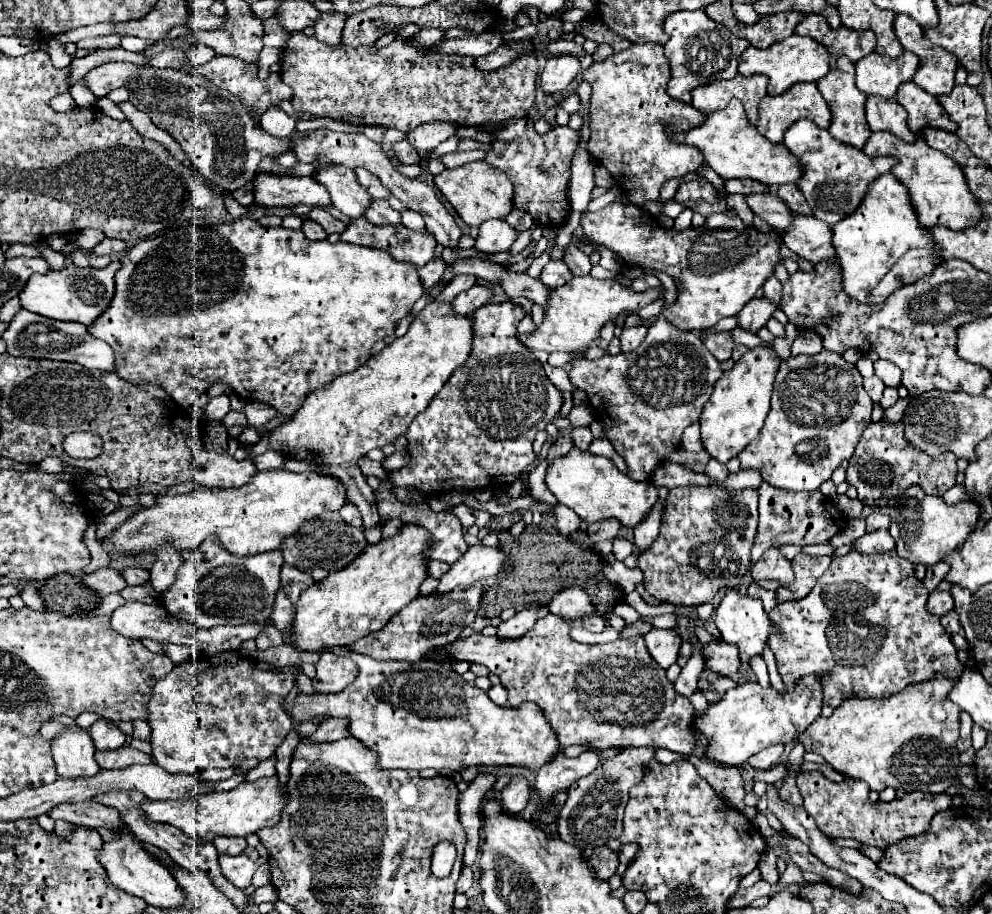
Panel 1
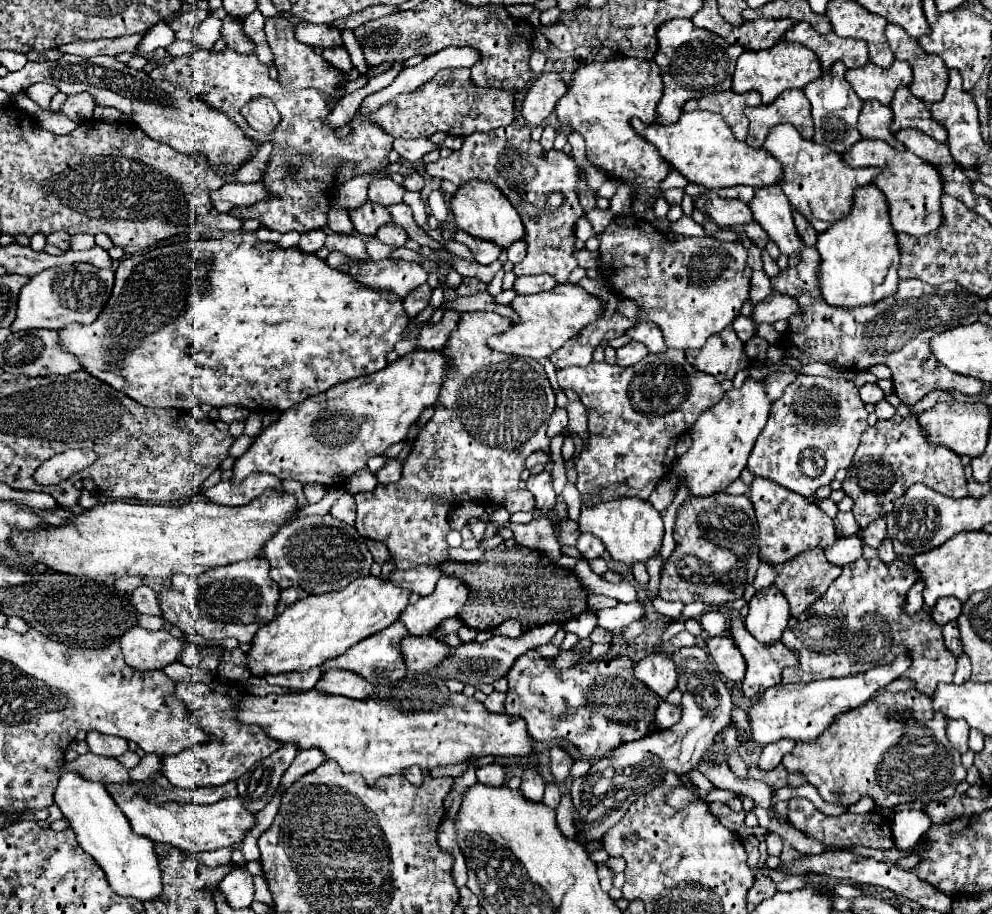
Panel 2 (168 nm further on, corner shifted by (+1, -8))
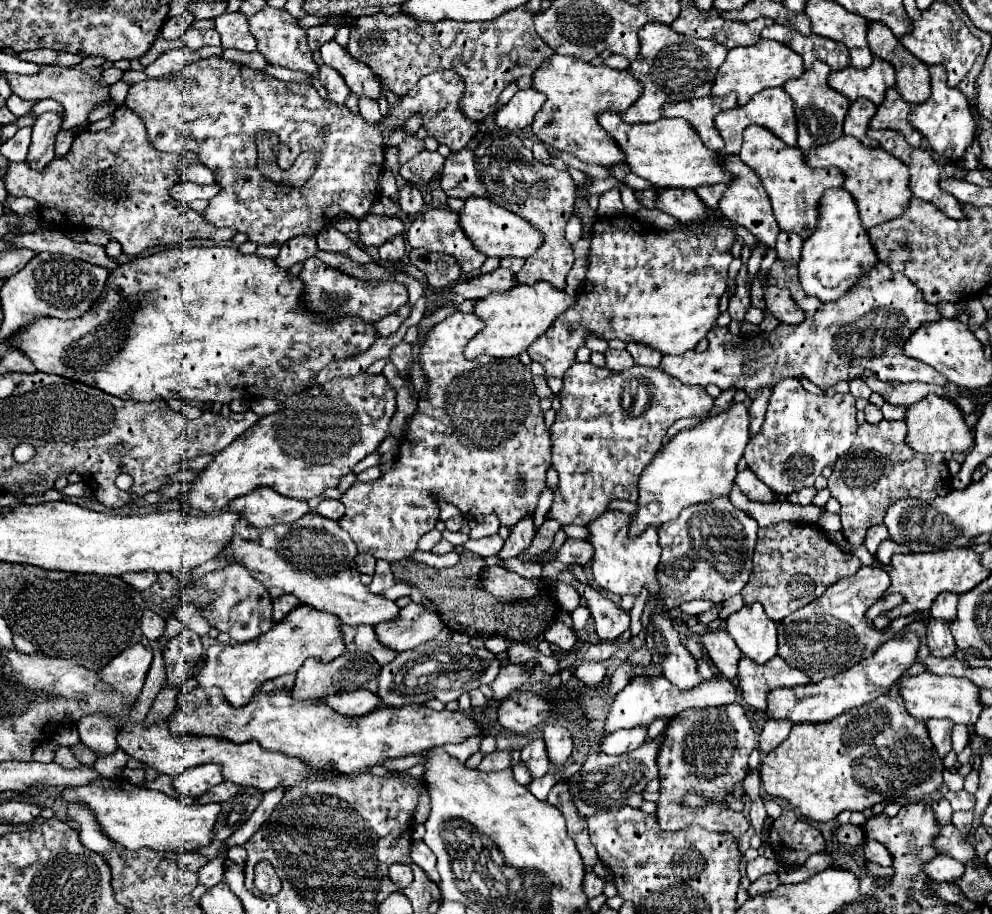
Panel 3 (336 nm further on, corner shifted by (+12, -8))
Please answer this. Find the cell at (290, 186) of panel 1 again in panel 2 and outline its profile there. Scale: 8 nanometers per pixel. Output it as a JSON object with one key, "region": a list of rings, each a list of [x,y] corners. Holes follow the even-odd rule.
{"region":[[[235,182],[235,184],[223,184],[219,190],[211,194],[211,198],[227,200],[233,202],[235,206],[251,206],[257,204],[259,200],[271,200],[271,192],[267,192],[263,182],[255,182],[255,184]]]}

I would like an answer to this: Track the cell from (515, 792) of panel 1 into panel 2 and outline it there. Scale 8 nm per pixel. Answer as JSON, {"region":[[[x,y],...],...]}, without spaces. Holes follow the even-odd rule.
{"region":[[[525,768],[523,776],[521,776],[521,788],[519,790],[521,790],[525,800],[541,802],[543,790],[545,790],[545,782],[543,782],[543,778],[533,768]]]}

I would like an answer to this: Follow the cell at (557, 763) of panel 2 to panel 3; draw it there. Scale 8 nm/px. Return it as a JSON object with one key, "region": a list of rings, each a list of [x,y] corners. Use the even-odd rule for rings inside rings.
{"region":[[[544,726],[544,740],[548,748],[548,756],[554,764],[564,764],[572,752],[572,734],[566,726]]]}

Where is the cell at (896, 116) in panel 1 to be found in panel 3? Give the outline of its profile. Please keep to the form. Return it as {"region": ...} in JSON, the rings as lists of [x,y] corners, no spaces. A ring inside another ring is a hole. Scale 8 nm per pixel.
{"region":[[[866,98],[854,100],[850,104],[848,114],[846,114],[846,120],[844,120],[844,134],[858,138],[868,148],[878,148],[878,142],[876,140],[870,140],[866,136],[868,124],[870,124],[870,120],[872,120],[874,114],[876,114],[876,106],[870,100],[866,100]]]}

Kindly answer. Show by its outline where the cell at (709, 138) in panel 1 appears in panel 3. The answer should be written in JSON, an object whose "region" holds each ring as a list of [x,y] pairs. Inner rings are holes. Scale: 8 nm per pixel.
{"region":[[[602,112],[596,116],[598,124],[616,140],[624,152],[624,162],[636,176],[648,180],[656,190],[660,188],[696,188],[700,184],[728,184],[734,176],[720,168],[720,154],[700,144],[696,130],[680,118],[660,118],[650,124],[626,124],[616,112]]]}

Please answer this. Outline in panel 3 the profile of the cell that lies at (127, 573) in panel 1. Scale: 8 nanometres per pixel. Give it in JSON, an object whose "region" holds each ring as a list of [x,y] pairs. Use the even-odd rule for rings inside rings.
{"region":[[[146,610],[142,616],[142,632],[148,640],[160,640],[166,630],[166,620],[160,618],[156,612]]]}

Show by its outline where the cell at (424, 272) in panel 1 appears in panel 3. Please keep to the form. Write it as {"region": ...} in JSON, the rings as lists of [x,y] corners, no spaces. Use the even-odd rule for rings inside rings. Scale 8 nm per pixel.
{"region":[[[406,304],[398,312],[386,316],[384,320],[380,320],[380,324],[376,324],[376,336],[382,338],[382,336],[390,336],[392,332],[396,332],[400,328],[400,324],[408,318],[408,314],[410,314],[410,306]]]}

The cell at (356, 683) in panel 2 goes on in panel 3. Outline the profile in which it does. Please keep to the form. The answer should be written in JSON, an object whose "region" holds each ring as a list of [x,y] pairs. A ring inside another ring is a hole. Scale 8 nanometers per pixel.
{"region":[[[364,690],[340,692],[334,696],[328,696],[326,702],[334,712],[338,712],[340,716],[348,716],[348,718],[366,716],[368,712],[374,712],[380,706],[378,696],[372,692],[364,692]]]}

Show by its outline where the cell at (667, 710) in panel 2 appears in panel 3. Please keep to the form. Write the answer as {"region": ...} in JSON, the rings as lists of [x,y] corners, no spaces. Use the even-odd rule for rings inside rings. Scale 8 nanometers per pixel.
{"region":[[[632,728],[632,730],[618,730],[614,734],[608,734],[600,746],[602,752],[610,754],[610,756],[620,756],[620,754],[628,754],[636,748],[642,746],[646,738],[646,728]]]}

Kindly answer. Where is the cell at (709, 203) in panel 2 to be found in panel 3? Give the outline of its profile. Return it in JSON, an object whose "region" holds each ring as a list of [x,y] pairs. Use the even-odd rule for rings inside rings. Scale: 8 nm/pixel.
{"region":[[[664,188],[656,194],[656,208],[674,216],[678,222],[694,222],[706,216],[706,206],[694,190]]]}

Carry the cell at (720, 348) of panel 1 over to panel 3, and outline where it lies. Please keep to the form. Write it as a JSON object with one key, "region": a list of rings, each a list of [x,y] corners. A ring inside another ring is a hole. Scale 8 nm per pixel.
{"region":[[[780,260],[774,262],[766,280],[768,284],[778,284],[792,292],[794,302],[806,314],[802,324],[778,324],[772,332],[760,332],[756,336],[736,336],[728,326],[714,326],[708,332],[708,350],[688,350],[682,356],[664,356],[660,364],[662,370],[682,384],[716,384],[720,390],[744,390],[752,398],[750,434],[760,432],[772,386],[782,378],[806,378],[822,390],[840,380],[854,380],[862,376],[864,370],[872,370],[884,382],[926,382],[938,386],[946,382],[934,368],[928,368],[928,364],[920,364],[920,360],[912,360],[902,352],[908,336],[916,328],[942,318],[936,306],[928,304],[922,298],[922,292],[904,274],[896,274],[886,264],[878,262],[876,268],[868,270],[856,286],[836,300],[836,304],[820,304],[820,300],[804,294],[796,266],[784,268],[784,262]]]}

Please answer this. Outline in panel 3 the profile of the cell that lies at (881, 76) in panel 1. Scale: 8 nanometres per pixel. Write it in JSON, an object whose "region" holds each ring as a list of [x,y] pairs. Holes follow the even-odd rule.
{"region":[[[874,58],[874,62],[864,70],[848,66],[844,70],[834,70],[828,76],[828,86],[844,94],[848,100],[854,102],[856,98],[868,98],[876,106],[882,104],[886,88],[894,86],[894,82],[896,76],[892,64],[880,58]]]}

